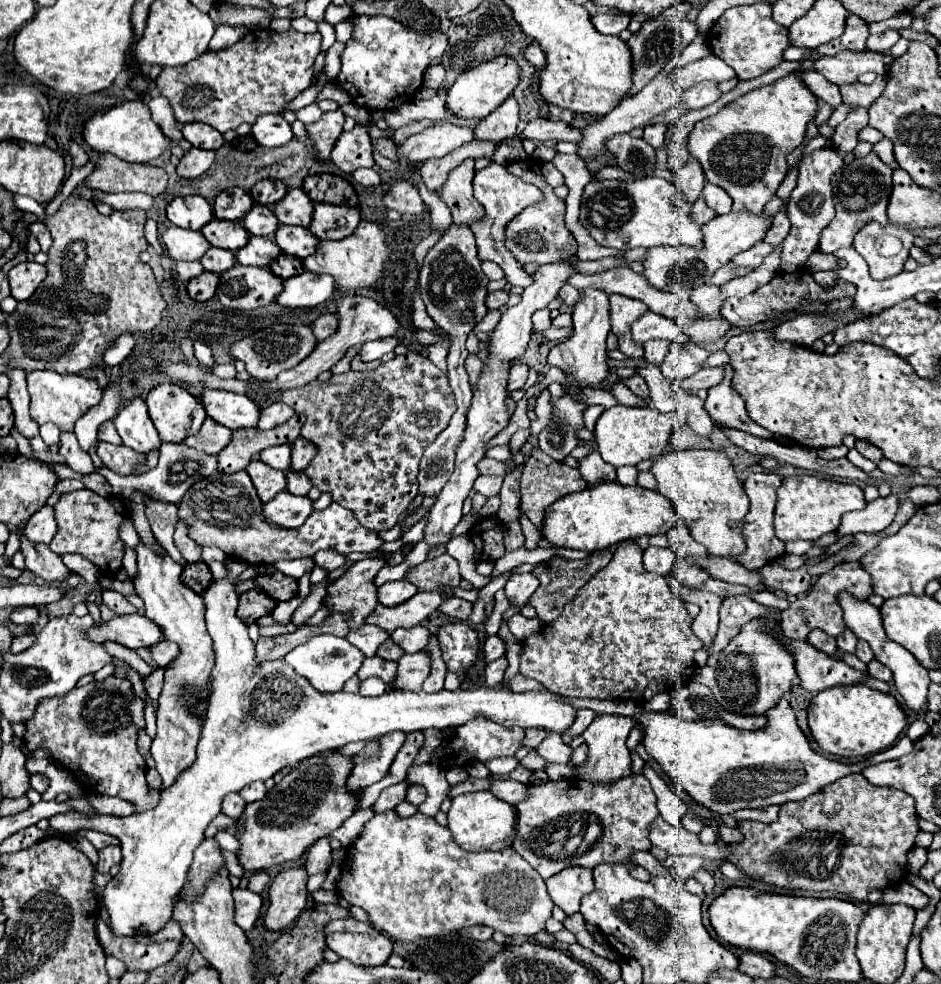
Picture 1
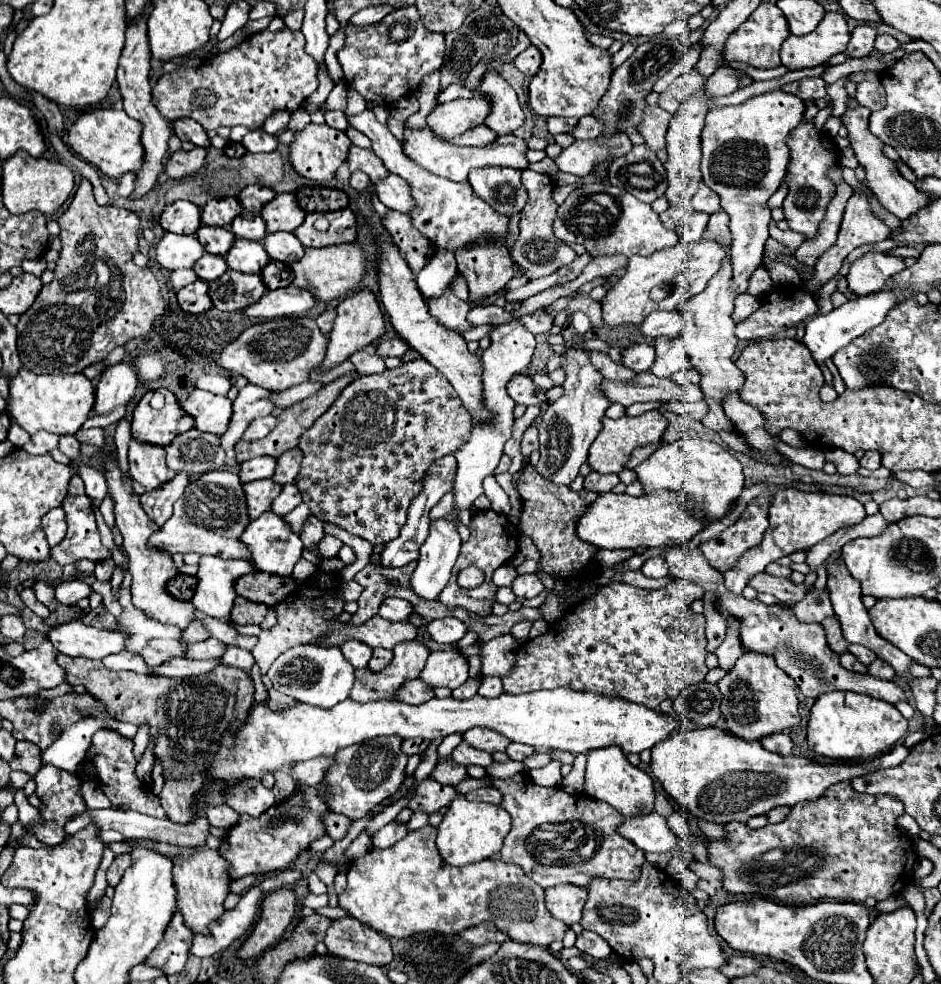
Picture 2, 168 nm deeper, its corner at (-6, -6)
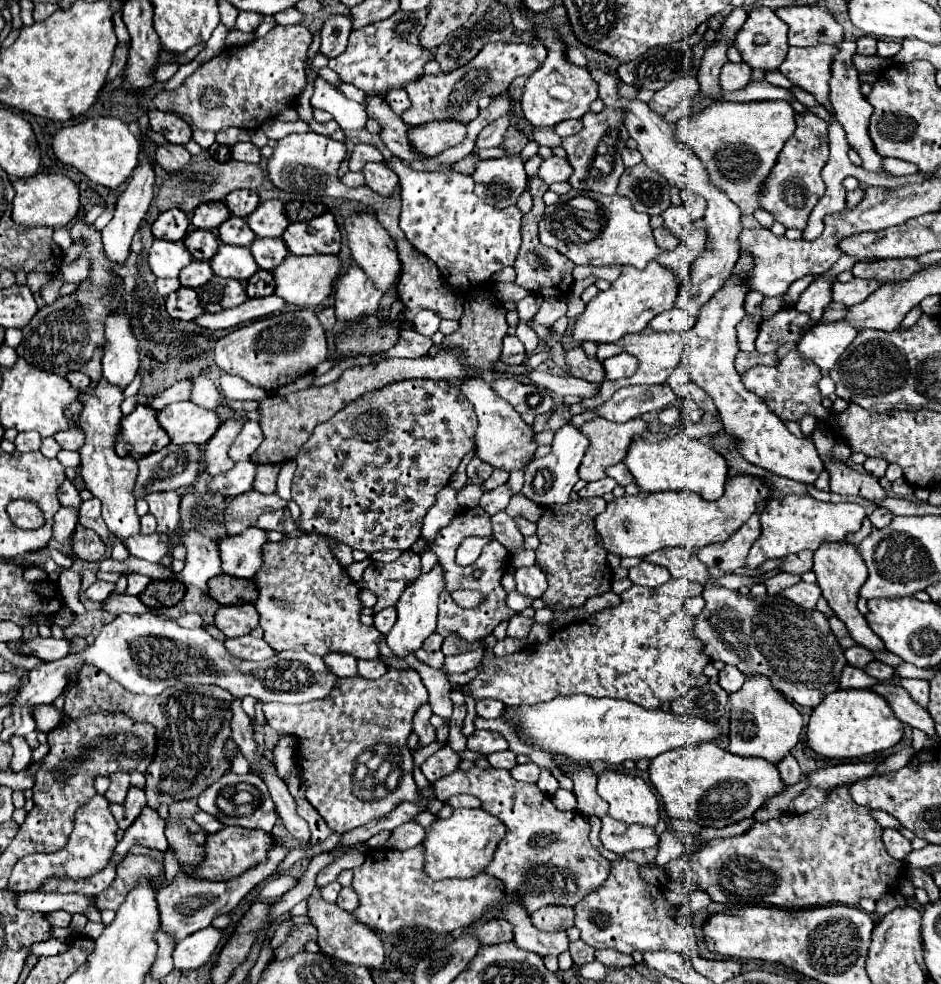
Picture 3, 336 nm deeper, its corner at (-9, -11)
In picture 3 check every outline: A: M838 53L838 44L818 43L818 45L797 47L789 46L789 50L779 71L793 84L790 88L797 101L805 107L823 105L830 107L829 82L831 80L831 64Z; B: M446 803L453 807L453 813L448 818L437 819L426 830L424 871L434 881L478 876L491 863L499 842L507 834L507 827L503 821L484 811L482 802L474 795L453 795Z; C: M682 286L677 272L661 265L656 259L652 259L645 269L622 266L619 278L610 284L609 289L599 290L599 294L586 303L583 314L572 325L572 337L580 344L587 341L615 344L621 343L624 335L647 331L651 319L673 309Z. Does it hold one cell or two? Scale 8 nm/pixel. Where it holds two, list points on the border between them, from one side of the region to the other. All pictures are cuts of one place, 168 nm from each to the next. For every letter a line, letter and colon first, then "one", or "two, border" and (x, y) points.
A: two, border (793, 86), (795, 84), (800, 86), (819, 104)
B: two, border (481, 808), (459, 807), (453, 810)
C: one

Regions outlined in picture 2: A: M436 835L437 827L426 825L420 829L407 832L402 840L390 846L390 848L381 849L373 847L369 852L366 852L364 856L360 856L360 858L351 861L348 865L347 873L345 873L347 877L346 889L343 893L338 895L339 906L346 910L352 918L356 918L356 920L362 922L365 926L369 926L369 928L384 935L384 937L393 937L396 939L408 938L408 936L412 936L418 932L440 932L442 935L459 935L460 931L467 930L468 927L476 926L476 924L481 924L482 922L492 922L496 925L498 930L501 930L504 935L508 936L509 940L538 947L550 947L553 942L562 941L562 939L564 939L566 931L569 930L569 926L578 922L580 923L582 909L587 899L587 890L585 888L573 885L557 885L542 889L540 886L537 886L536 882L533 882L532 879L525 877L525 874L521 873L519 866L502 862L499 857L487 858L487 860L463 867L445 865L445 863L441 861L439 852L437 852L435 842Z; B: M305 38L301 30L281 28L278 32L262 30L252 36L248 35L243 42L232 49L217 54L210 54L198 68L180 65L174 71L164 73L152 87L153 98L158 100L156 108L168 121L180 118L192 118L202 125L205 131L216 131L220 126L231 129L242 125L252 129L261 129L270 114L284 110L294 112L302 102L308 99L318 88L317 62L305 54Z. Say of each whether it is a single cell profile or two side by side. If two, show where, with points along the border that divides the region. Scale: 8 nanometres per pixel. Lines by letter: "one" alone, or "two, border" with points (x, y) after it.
A: two, border (544, 889), (543, 900), (547, 911), (568, 926)
B: one

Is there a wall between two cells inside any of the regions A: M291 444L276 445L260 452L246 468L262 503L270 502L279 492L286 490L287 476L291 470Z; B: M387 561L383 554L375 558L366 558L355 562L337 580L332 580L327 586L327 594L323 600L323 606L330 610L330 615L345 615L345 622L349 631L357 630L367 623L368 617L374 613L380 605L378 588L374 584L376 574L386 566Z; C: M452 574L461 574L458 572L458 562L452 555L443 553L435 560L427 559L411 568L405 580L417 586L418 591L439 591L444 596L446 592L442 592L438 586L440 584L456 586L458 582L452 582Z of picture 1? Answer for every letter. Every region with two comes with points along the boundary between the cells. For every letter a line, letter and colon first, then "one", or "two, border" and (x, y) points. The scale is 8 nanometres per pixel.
A: two, border (258, 459), (272, 467), (285, 473)
B: one
C: one

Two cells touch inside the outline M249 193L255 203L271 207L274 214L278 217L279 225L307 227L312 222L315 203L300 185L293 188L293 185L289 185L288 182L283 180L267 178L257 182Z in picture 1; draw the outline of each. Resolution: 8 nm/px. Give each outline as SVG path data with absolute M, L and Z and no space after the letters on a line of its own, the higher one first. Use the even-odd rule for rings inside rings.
M267 178L257 182L249 193L255 203L271 207L281 201L282 198L285 198L288 192L288 185L288 182L283 180Z
M288 185L285 198L273 204L271 209L278 217L279 225L293 225L307 227L312 222L314 215L314 201L300 185L293 188Z

